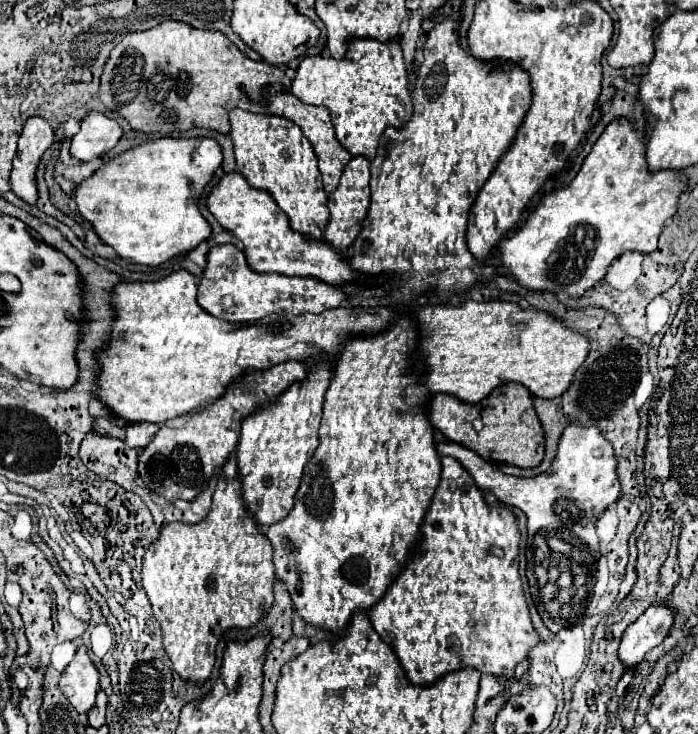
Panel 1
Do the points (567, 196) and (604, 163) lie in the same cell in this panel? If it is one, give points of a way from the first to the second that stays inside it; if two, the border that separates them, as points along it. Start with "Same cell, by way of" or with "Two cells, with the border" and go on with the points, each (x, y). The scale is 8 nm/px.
Same cell, by way of (582, 210)

